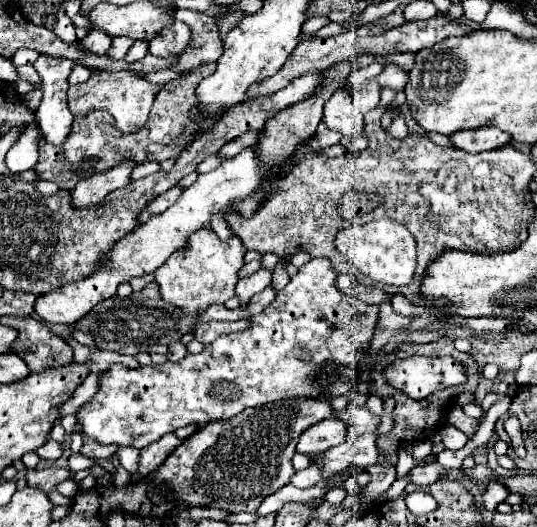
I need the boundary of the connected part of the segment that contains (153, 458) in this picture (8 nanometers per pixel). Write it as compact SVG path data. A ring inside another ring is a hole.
M166 434L166 436L162 436L160 440L152 442L150 446L142 448L142 450L140 450L140 460L138 460L138 472L136 472L134 476L146 478L146 476L148 476L154 468L158 468L158 466L166 460L166 456L168 456L176 446L180 446L180 444L182 444L182 440L176 438L176 434Z

